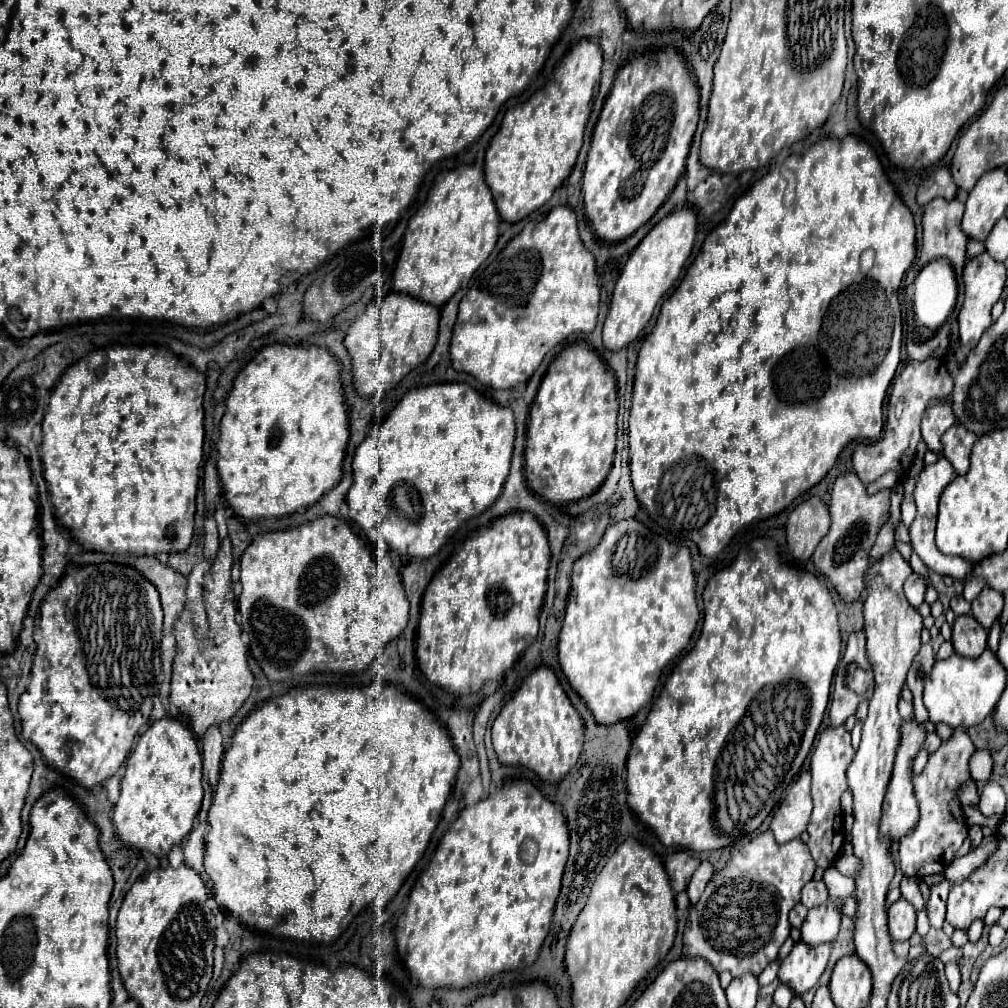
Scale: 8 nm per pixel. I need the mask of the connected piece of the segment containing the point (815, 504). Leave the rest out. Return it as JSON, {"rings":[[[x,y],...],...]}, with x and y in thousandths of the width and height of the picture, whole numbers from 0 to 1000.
{"rings":[[[805,493],[793,499],[781,515],[781,539],[789,555],[803,555],[809,541],[820,531],[824,523],[824,511],[820,501],[813,493]]]}

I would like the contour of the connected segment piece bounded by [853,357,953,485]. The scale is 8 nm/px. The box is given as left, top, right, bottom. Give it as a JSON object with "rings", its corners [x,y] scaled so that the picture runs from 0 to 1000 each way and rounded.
{"rings":[[[922,354],[918,358],[904,358],[896,366],[896,370],[886,378],[886,384],[882,390],[880,420],[878,420],[876,434],[868,439],[854,439],[846,447],[846,465],[858,481],[866,479],[882,465],[888,465],[892,469],[898,469],[902,465],[908,451],[908,443],[914,436],[912,418],[916,414],[916,408],[920,406],[924,396],[936,396],[938,392],[943,390],[943,386],[945,386],[945,374],[939,368],[939,362],[936,356]]]}

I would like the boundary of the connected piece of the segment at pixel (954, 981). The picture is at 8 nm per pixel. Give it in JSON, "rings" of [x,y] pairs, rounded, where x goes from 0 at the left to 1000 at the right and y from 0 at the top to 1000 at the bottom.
{"rings":[[[941,955],[938,957],[938,967],[939,967],[939,973],[941,973],[941,979],[945,985],[949,985],[951,977],[953,977],[953,965],[951,965],[951,959],[947,955]]]}

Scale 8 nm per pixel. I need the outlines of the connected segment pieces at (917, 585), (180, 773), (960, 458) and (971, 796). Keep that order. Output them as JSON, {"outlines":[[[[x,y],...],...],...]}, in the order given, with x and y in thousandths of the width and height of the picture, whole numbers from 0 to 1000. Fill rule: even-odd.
{"outlines":[[[[908,568],[904,570],[904,576],[900,576],[898,584],[898,592],[906,602],[912,602],[916,598],[916,590],[918,590],[918,578],[916,574],[912,574]]],[[[162,711],[148,719],[136,735],[120,773],[120,789],[112,805],[116,830],[134,842],[150,844],[158,852],[166,850],[172,838],[191,822],[191,814],[201,795],[199,745],[188,719],[176,711]]],[[[947,420],[936,432],[936,453],[943,457],[943,461],[951,471],[957,471],[961,467],[961,451],[967,438],[969,438],[969,432],[959,428],[953,420]]],[[[963,775],[963,779],[959,779],[959,783],[955,783],[955,801],[969,801],[969,783],[967,777]]]]}

